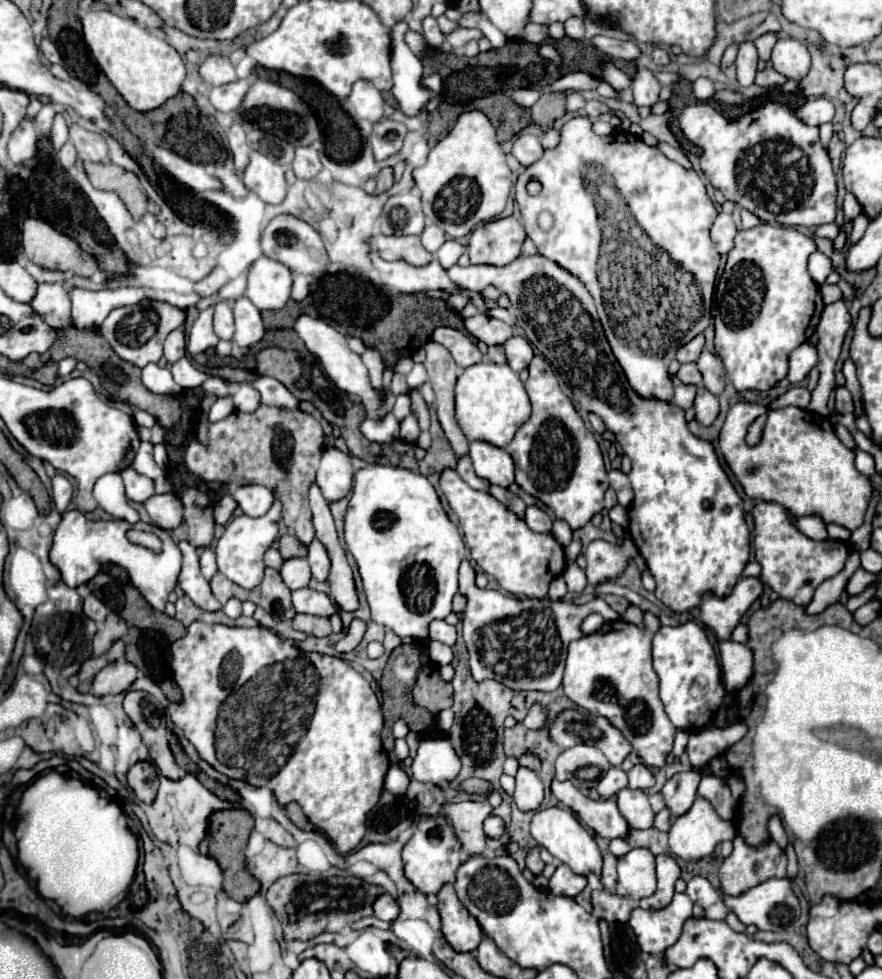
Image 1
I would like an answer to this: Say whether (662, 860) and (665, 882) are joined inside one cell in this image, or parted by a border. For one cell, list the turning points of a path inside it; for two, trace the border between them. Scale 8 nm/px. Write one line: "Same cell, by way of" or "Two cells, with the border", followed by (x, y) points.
Same cell, by way of (663, 871)

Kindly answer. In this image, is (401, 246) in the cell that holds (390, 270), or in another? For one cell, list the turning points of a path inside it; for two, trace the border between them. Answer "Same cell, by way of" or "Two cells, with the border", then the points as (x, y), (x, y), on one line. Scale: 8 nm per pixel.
Two cells, with the border (371, 248), (377, 249), (382, 258), (387, 261), (401, 260), (415, 267), (424, 267), (431, 263), (434, 258)

